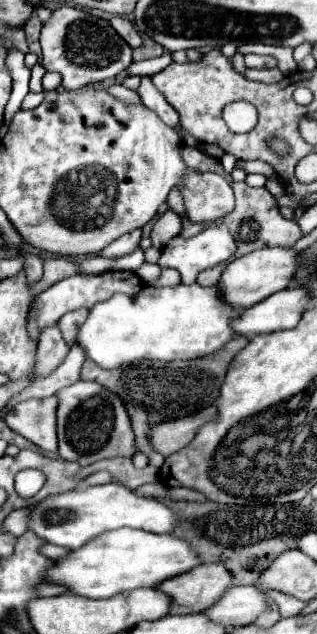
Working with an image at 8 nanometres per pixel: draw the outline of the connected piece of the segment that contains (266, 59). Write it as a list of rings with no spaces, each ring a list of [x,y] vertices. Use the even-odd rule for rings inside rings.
[[[248,54],[248,56],[244,56],[244,60],[246,60],[248,68],[274,68],[276,66],[276,58],[272,58],[272,56]]]

